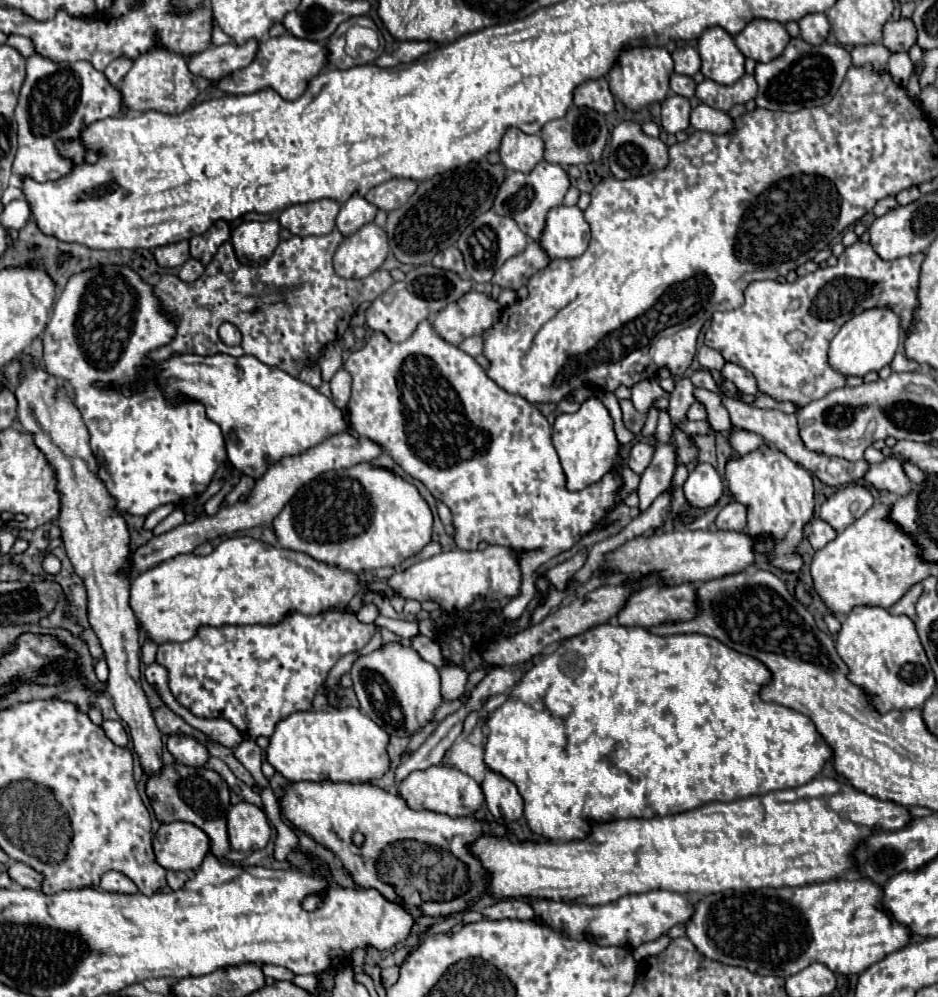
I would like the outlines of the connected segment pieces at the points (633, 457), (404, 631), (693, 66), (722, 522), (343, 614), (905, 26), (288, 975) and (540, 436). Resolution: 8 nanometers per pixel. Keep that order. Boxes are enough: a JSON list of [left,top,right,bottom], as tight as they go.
[[629,441,653,473],[375,615,419,638],[671,45,701,77],[715,503,747,531],[157,609,375,739],[883,19,917,51],[261,965,293,981],[343,321,623,621]]

